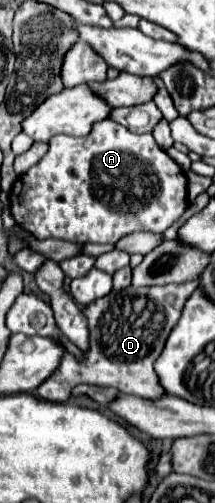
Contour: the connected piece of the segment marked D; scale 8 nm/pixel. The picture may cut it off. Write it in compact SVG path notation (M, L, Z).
M198 279L190 283L170 283L162 287L126 287L122 291L112 291L82 309L88 319L90 343L84 351L82 361L70 351L64 351L58 369L36 389L36 393L46 401L68 401L70 391L78 383L114 387L120 393L158 399L164 389L152 369L154 359L162 353L162 347L178 323L186 299L198 287Z

